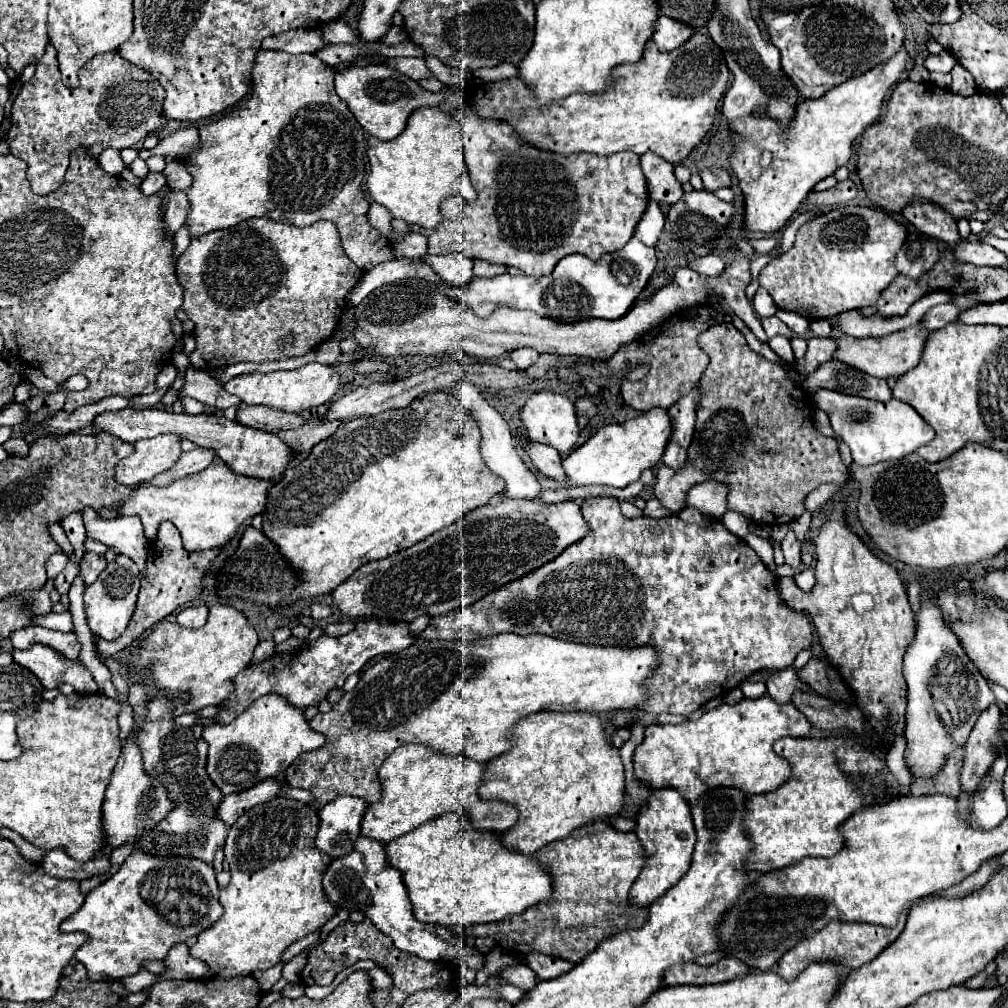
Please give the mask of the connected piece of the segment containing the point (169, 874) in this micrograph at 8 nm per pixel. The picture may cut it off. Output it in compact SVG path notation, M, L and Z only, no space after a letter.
M134 850L122 868L110 876L106 882L96 886L84 900L82 908L62 922L64 932L86 932L90 936L76 958L88 970L92 982L116 980L140 972L144 962L164 960L174 944L186 942L190 936L198 936L202 930L212 926L222 916L222 906L218 902L218 884L212 866L196 858L156 858L142 850Z

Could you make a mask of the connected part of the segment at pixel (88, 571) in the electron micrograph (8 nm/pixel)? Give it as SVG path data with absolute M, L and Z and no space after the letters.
M86 552L84 558L82 558L82 564L80 564L80 566L82 566L84 582L86 582L86 584L92 584L92 582L96 582L98 574L106 568L106 560L104 560L104 556L100 556L100 554Z

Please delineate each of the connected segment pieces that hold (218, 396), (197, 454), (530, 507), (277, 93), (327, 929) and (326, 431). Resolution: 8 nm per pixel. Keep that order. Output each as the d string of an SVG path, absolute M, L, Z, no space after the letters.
M190 366L186 370L186 382L178 390L178 396L180 394L196 398L196 400L200 400L212 408L218 408L218 410L226 410L228 406L240 406L240 400L236 396L228 394L222 384L218 384L206 372L196 370L194 366Z
M194 448L192 452L184 452L178 462L166 470L164 474L158 474L156 478L152 478L150 482L156 486L166 486L168 482L172 482L174 478L182 478L188 474L196 474L200 470L204 470L212 460L216 458L216 452L212 448Z
M496 494L486 506L464 514L458 520L464 530L456 532L456 524L450 524L410 548L384 560L364 564L330 592L332 604L348 618L382 618L388 622L412 622L418 616L448 614L450 610L478 602L492 590L552 562L562 550L590 534L590 526L584 522L580 506L574 500L542 504L538 500L500 500L500 496L502 494Z
M260 50L260 54L256 54L256 62L254 62L254 92L246 98L246 104L238 104L230 114L228 118L224 120L224 116L218 120L218 122L212 122L212 124L206 124L200 128L200 150L190 154L186 158L186 168L188 170L194 170L192 176L194 176L194 182L190 186L190 190L186 192L188 194L188 200L192 204L190 208L190 214L188 214L188 220L186 224L190 226L190 234L192 238L194 236L202 236L206 232L212 232L212 230L220 230L220 228L230 228L230 226L236 226L238 222L242 220L248 220L248 218L256 218L256 216L268 216L276 222L282 222L282 224L292 224L292 226L308 226L316 220L330 220L338 226L338 232L340 232L340 238L342 238L342 248L346 252L346 256L360 268L360 270L372 270L374 266L378 266L380 262L386 262L386 260L392 260L392 246L388 242L388 238L384 238L376 228L370 226L368 222L368 202L366 202L366 196L362 192L362 178L366 174L366 166L364 166L364 150L366 150L366 142L364 142L364 132L360 128L360 124L356 122L356 118L352 116L352 112L348 110L346 102L338 98L338 94L334 92L334 76L336 76L336 70L330 68L328 64L320 62L320 58L312 56L312 54L302 54L302 56L294 56L294 54L288 54L288 52L278 52L278 50Z
M340 910L335 916L333 916L321 929L322 940L326 939L326 936L340 924L340 922L346 921L349 918L349 912L347 910Z
M308 420L304 426L296 430L280 430L278 438L292 450L292 454L302 456L312 450L312 446L336 432L340 422L318 422Z

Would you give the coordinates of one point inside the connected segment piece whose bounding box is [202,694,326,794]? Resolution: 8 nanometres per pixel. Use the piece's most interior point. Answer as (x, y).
(262, 742)

